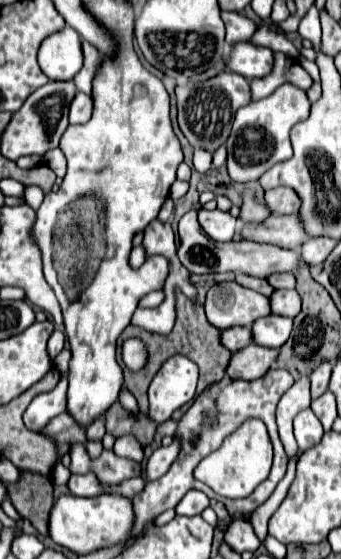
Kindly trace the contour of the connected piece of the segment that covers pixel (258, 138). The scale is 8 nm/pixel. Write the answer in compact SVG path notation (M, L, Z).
M295 84L279 86L271 96L251 102L237 110L233 120L233 132L227 140L227 170L235 182L255 182L277 162L289 160L293 156L289 132L291 128L307 120L311 112L311 100L307 92Z

